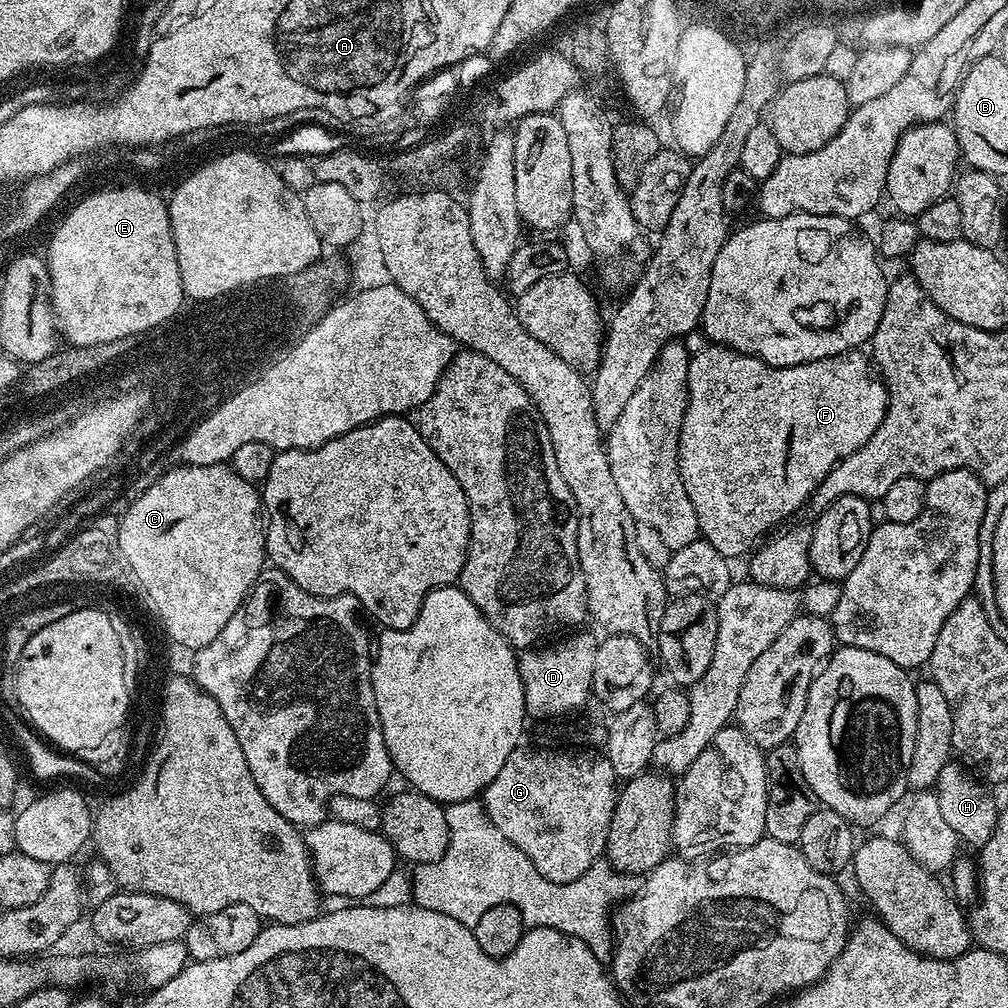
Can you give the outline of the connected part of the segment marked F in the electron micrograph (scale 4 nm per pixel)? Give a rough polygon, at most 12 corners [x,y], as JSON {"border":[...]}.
{"border":[[860,350],[688,362],[680,477],[742,555],[872,437]]}

